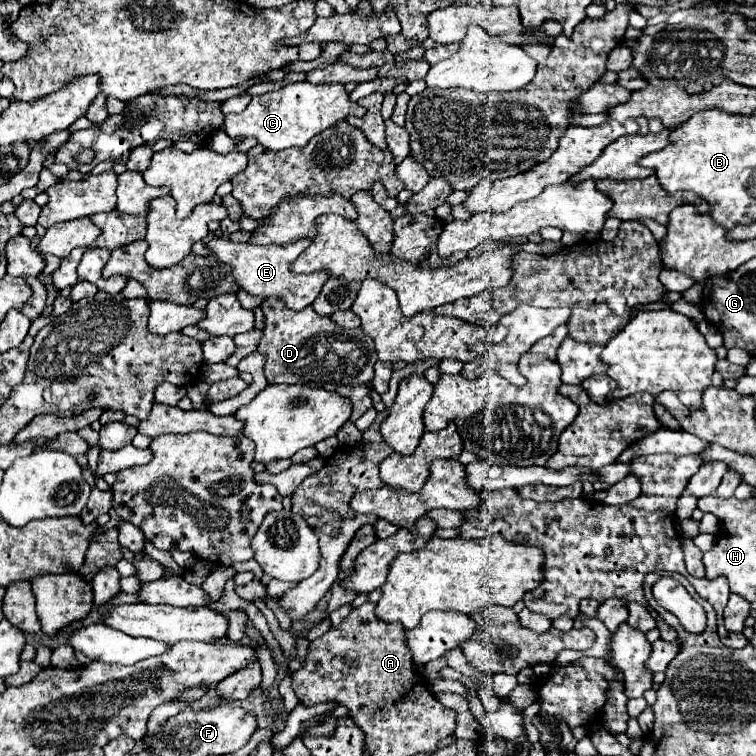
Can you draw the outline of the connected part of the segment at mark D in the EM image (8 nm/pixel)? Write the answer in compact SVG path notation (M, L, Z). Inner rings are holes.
M265 299L261 311L265 315L265 327L257 351L267 357L263 373L271 385L299 383L335 391L337 385L363 385L373 381L377 353L373 341L363 335L361 329L345 331L329 317L317 315L311 307L293 311L277 299ZM345 361L347 365L343 365Z

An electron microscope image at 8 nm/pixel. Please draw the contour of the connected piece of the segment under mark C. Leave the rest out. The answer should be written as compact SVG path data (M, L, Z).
M309 81L291 83L279 91L253 97L245 111L225 117L225 133L231 139L255 137L259 145L271 151L281 151L287 147L303 147L317 133L343 121L351 111L351 99L343 85L313 85Z

